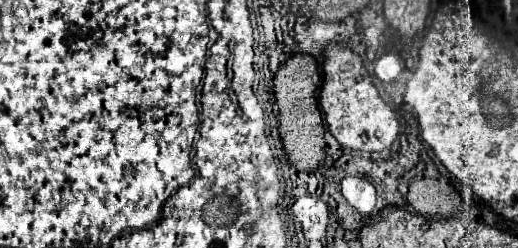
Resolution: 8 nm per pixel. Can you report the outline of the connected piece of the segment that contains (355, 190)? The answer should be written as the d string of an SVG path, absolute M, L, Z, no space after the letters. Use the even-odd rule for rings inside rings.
M358 176L342 180L342 194L348 200L348 204L360 214L370 214L376 204L376 188L368 180Z

